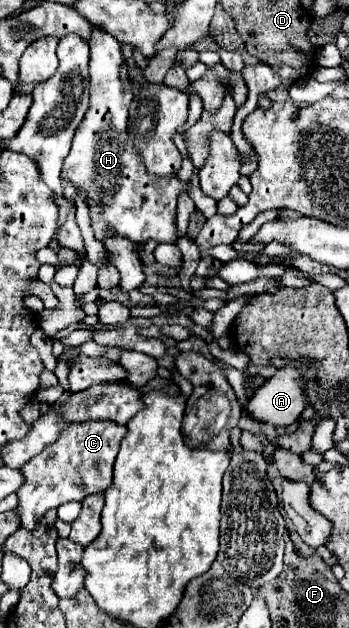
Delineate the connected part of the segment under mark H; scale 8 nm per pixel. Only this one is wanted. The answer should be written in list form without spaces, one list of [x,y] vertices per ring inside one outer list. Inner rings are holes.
[[[96,28],[90,40],[90,106],[88,112],[76,130],[72,140],[70,154],[64,160],[64,168],[60,178],[74,184],[74,188],[82,188],[88,196],[88,210],[90,222],[94,230],[94,238],[104,242],[104,230],[114,232],[116,236],[128,238],[134,244],[144,244],[148,240],[156,242],[176,242],[176,202],[182,192],[190,190],[190,180],[182,182],[178,176],[152,176],[146,172],[140,152],[136,150],[134,142],[128,136],[128,108],[134,98],[132,82],[122,78],[120,74],[122,56],[120,56],[120,42],[112,38],[112,34],[102,32]]]

